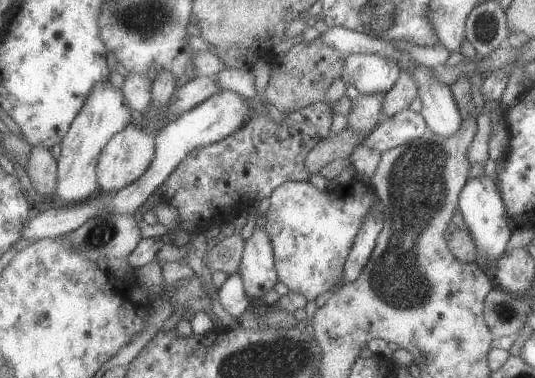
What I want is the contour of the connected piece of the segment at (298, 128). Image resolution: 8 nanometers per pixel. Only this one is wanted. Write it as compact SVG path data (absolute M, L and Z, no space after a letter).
M326 102L284 113L286 117L281 124L273 122L269 115L255 113L241 133L188 151L158 187L160 201L177 209L179 221L192 223L191 231L187 232L191 236L211 225L231 223L263 197L269 197L283 182L308 181L304 159L328 135L332 113Z

